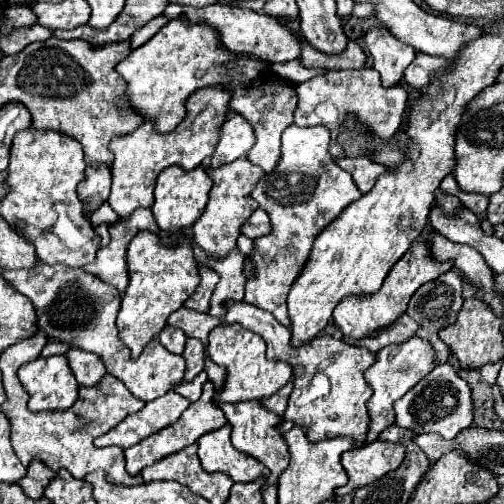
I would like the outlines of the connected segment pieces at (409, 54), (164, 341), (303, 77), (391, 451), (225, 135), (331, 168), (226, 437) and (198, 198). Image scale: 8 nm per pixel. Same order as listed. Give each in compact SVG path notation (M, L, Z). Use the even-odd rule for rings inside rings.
M376 26L368 30L364 34L364 42L366 42L368 52L372 54L374 68L380 72L380 80L384 88L400 84L402 72L412 62L416 50L392 38L392 34L384 30L384 26Z
M164 328L158 336L160 344L170 350L172 354L182 354L184 352L184 344L186 344L186 334L182 330L172 330L172 328Z
M292 60L292 62L286 62L286 64L272 64L270 70L276 72L276 74L280 74L280 76L284 76L284 78L288 78L288 80L298 82L298 84L326 72L326 70L322 70L322 68L316 68L316 70L306 68L306 66L302 66L300 60Z
M376 440L372 444L346 452L342 456L342 466L346 468L350 480L346 486L340 486L334 494L336 496L352 494L352 490L382 478L390 470L396 470L402 464L404 454L406 448L402 444L384 442L384 440Z
M230 114L230 118L220 130L220 140L212 154L210 166L218 168L230 164L236 158L246 156L252 146L254 146L254 130L250 122L240 114Z
M294 124L288 126L282 134L282 156L280 156L274 172L258 182L258 184L262 184L262 190L258 190L258 186L252 190L252 198L258 202L258 206L262 210L268 212L268 216L272 220L272 234L256 238L253 241L254 248L249 257L256 264L256 278L246 282L244 300L252 306L258 306L258 308L270 312L286 328L290 328L286 296L288 296L294 280L300 276L304 262L310 256L314 238L350 202L354 202L362 196L360 190L356 190L352 176L348 172L340 170L336 166L334 158L328 154L328 142L330 142L330 134L324 126L312 126L312 128L298 128ZM294 172L300 174L298 184L286 184L280 190L274 188L276 180L280 180L280 178L288 180L288 176Z
M226 424L198 440L202 468L206 472L226 472L234 482L252 482L260 476L266 476L268 470L256 458L242 454L232 446L230 430L232 426Z
M168 166L160 172L154 188L154 220L158 222L160 230L178 232L182 228L190 228L196 218L200 218L200 210L204 210L208 202L208 192L212 188L212 180L208 178L204 166L196 166L194 170L184 170L182 166Z

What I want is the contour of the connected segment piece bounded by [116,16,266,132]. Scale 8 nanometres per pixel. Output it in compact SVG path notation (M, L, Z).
M182 16L170 20L146 44L132 50L116 70L128 82L128 98L132 108L136 108L146 120L152 120L158 132L170 132L186 116L184 104L196 88L212 84L228 84L232 88L242 86L256 80L266 70L266 64L250 56L224 50L218 32L212 30L212 26L192 26L188 18Z

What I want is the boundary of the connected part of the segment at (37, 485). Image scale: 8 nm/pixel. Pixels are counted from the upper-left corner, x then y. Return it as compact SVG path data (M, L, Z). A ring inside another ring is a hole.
M34 460L28 468L28 474L26 478L22 478L18 484L24 488L24 492L30 496L30 498L42 498L44 494L44 488L52 482L54 474L52 470L48 470L48 466L44 466L42 462Z

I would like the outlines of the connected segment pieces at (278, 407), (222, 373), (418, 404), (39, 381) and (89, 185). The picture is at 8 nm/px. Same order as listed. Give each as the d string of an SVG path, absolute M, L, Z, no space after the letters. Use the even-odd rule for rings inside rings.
M290 380L282 390L278 390L276 394L272 394L270 398L266 398L266 400L262 400L262 404L266 406L266 408L270 408L270 410L274 410L276 414L284 414L284 410L286 410L286 406L288 406L288 398L290 398L290 392L292 392L292 388L294 388L294 382Z
M206 358L206 360L204 360L204 370L206 370L208 378L214 382L216 392L220 392L222 386L224 386L224 382L226 382L226 370L224 370L224 366L218 366L218 364L214 364L210 358Z
M450 364L436 366L426 378L422 378L420 384L416 384L404 398L396 402L396 424L408 430L414 430L416 434L438 432L442 438L452 440L460 430L472 424L472 418L474 414L472 414L470 388ZM432 416L434 416L434 422L432 422Z
M50 356L36 358L28 364L22 364L18 378L30 394L30 410L66 410L78 398L78 382L68 366L68 358Z
M88 164L86 180L80 182L78 198L84 204L84 214L92 214L98 210L110 194L110 168L104 164Z

